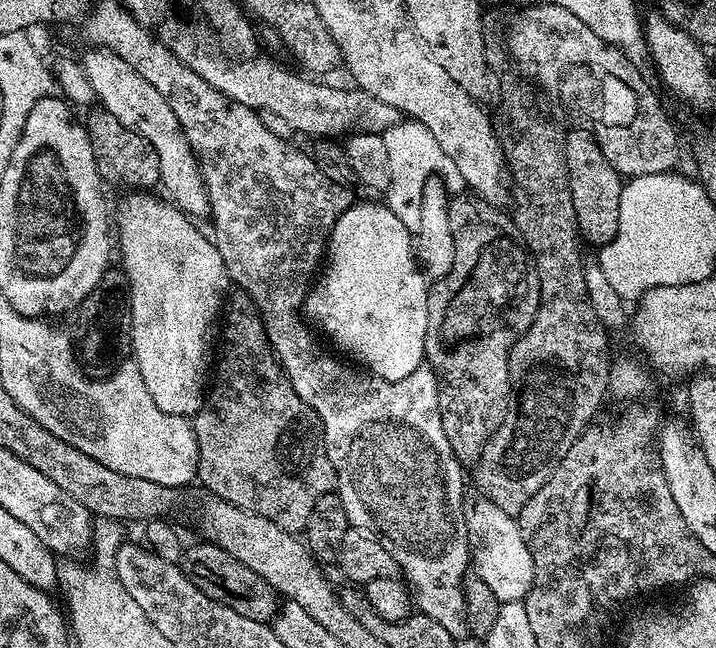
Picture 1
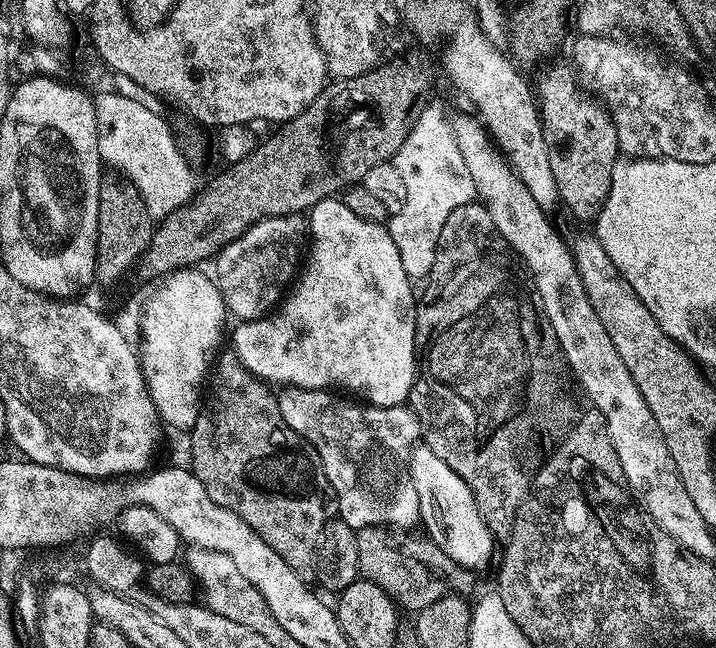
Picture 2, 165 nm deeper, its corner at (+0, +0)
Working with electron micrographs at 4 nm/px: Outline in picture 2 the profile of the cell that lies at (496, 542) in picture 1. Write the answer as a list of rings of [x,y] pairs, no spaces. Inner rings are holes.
[[[427,445],[417,446],[419,447],[412,454],[409,453],[408,473],[409,480],[416,483],[418,488],[426,522],[434,532],[436,540],[442,544],[442,549],[450,554],[454,562],[470,571],[478,572],[492,558],[495,537],[481,518],[473,492],[466,482]]]

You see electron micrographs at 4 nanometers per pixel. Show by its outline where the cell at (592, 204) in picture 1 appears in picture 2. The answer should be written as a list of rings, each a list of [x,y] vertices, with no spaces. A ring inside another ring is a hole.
[[[568,62],[542,69],[540,77],[534,80],[534,92],[538,97],[550,167],[554,182],[558,182],[560,204],[567,205],[580,220],[595,221],[608,196],[612,171],[621,155],[612,114],[603,103],[585,95],[577,69]]]

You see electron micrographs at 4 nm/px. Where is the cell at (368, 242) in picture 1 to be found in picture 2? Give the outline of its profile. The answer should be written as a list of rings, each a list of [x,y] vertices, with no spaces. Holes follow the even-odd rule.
[[[329,198],[314,205],[306,216],[306,232],[310,237],[310,244],[312,240],[312,249],[309,252],[307,249],[302,271],[295,277],[290,291],[279,301],[278,307],[267,318],[237,323],[235,325],[237,328],[232,332],[230,351],[236,355],[238,362],[251,376],[258,377],[269,386],[280,384],[279,386],[290,388],[322,388],[325,390],[349,388],[350,391],[360,395],[357,397],[361,401],[379,408],[403,405],[411,397],[412,386],[416,382],[418,363],[416,358],[416,306],[418,300],[415,295],[412,297],[414,281],[409,278],[402,267],[402,258],[398,258],[398,246],[394,246],[394,238],[390,238],[384,224],[375,224],[366,218],[358,218],[358,214],[353,214],[350,206],[346,206],[340,198]]]

